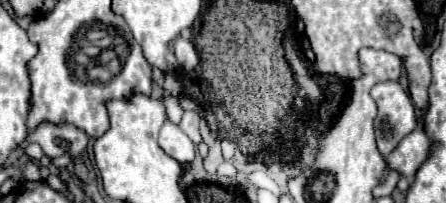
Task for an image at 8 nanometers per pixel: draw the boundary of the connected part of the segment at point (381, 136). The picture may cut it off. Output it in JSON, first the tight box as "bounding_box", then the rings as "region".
{"bounding_box":[371,81,415,157],"region":[[[385,81],[371,89],[371,97],[377,103],[375,117],[375,137],[377,147],[383,157],[387,157],[397,143],[415,129],[415,109],[405,93],[405,89],[397,81]]]}

